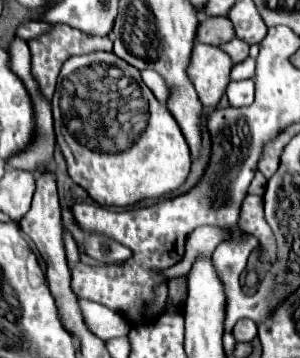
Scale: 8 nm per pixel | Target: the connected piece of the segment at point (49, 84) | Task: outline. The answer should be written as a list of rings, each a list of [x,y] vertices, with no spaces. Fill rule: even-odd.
[[[53,24],[49,32],[33,38],[33,40],[27,40],[29,44],[29,50],[31,50],[31,74],[33,78],[37,80],[39,88],[41,88],[41,94],[51,100],[53,92],[55,92],[55,80],[57,80],[57,74],[63,66],[63,62],[75,54],[89,54],[89,52],[97,52],[97,50],[105,50],[105,52],[111,52],[111,46],[113,42],[109,40],[109,36],[93,36],[93,34],[85,34],[77,28],[71,28],[67,24]]]

